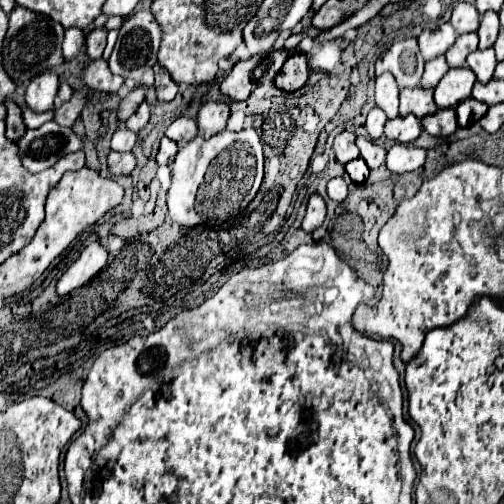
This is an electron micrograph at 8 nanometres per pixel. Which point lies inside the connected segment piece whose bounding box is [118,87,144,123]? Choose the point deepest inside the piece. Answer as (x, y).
(129, 104)

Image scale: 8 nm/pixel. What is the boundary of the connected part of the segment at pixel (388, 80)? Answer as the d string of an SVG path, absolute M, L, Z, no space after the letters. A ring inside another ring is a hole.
M390 73L376 77L374 103L388 115L388 119L398 117L398 85Z

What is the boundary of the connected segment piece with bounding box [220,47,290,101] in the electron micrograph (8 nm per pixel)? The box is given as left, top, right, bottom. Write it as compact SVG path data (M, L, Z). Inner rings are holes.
M272 49L264 55L252 55L246 61L234 63L232 71L220 83L220 93L232 101L246 99L258 83L272 83L272 77L280 71L290 51Z

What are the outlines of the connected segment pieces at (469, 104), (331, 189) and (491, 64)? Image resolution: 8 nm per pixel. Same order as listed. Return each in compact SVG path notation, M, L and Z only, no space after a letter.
M472 97L464 99L458 107L456 107L456 115L458 115L458 125L460 127L468 127L474 121L480 121L480 117L484 117L484 113L488 111L488 107L482 101L476 101Z
M334 177L328 181L328 197L332 201L344 201L348 195L348 179L346 177Z
M484 49L484 51L472 51L466 57L466 63L476 73L478 81L490 81L498 61L496 61L496 55L492 53L492 49Z

